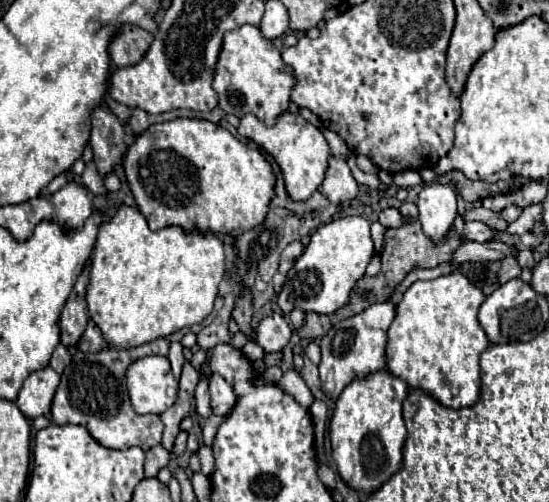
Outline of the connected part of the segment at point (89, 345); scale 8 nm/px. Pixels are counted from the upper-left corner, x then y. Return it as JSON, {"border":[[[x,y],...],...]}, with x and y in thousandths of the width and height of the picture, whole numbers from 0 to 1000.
{"border":[[[162,637],[162,645],[158,645],[158,653],[155,653],[155,661],[151,661],[140,693],[148,701],[180,701],[180,697],[191,693],[191,681],[184,673],[184,661],[180,661],[180,653],[166,637]]]}

